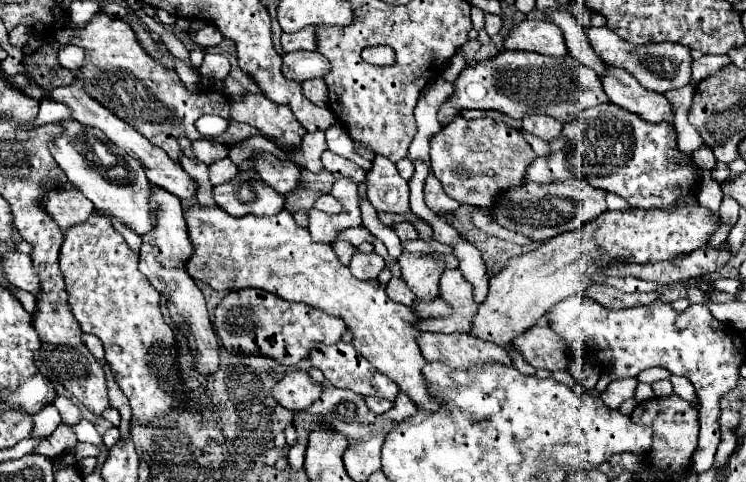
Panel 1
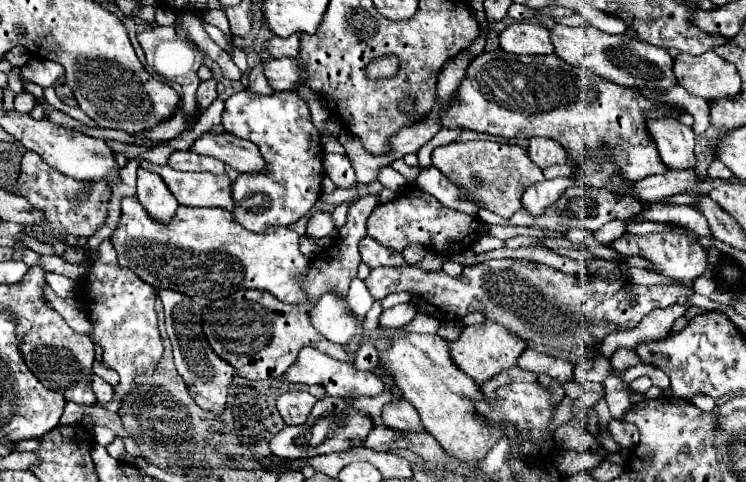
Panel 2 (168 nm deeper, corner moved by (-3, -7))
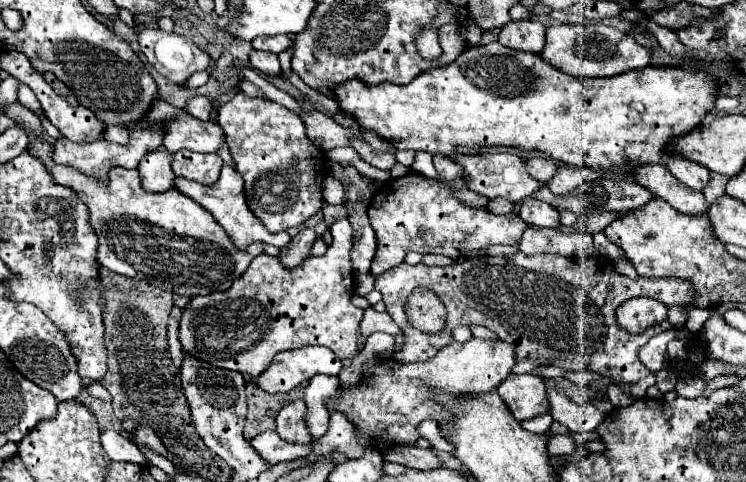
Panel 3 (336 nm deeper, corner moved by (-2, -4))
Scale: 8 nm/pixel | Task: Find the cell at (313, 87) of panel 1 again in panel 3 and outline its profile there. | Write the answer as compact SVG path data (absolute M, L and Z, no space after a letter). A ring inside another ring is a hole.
M237 93L217 113L237 171L245 181L247 205L267 231L279 233L297 227L321 209L321 183L327 175L327 157L307 137L299 113L271 99L247 97L245 93Z

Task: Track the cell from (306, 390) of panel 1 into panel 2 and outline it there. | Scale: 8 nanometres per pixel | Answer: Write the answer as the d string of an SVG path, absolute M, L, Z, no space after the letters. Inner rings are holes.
M286 392L278 396L276 408L286 424L304 424L308 414L312 412L316 398L308 392Z

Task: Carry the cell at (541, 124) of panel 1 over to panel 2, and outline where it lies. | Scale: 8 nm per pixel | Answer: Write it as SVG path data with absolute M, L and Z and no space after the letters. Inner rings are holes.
M530 138L528 154L530 154L530 160L542 170L552 164L568 162L564 148L560 148L560 144L556 144L554 140L548 140L548 138Z

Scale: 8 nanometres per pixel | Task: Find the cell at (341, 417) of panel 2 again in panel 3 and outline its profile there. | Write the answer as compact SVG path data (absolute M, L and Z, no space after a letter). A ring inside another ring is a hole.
M267 429L259 433L255 439L251 439L251 445L255 451L269 463L281 463L281 461L293 461L299 457L307 457L313 451L317 439L311 439L307 445L291 445L289 441L283 441L279 433Z

